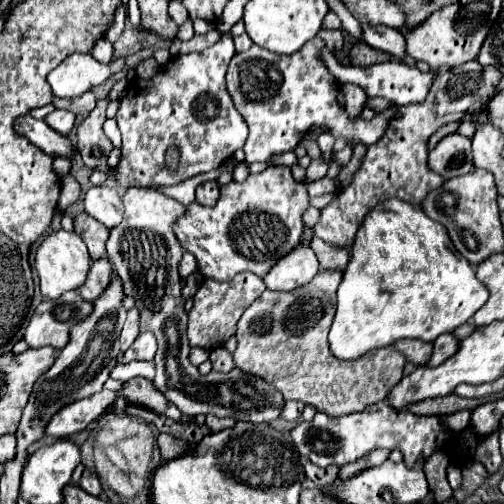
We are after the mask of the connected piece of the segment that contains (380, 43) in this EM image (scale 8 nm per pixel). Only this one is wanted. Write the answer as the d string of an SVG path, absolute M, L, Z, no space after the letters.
M364 25L362 31L364 31L364 41L370 47L376 47L380 51L386 51L388 55L392 55L398 61L404 61L406 59L408 53L406 53L404 35L398 33L396 29L390 29L390 27L384 27L384 25L378 25L378 27Z

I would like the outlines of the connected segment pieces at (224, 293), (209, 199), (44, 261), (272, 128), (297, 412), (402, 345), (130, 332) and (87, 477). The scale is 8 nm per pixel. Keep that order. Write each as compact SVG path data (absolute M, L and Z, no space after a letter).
M240 273L236 275L232 281L226 283L218 283L214 279L204 279L200 289L194 295L194 307L188 313L188 341L194 347L202 347L202 349L216 349L218 345L226 343L228 337L232 337L236 333L236 323L242 317L244 309L248 305L254 303L254 299L258 299L264 293L264 283L258 275L252 273Z
M206 181L196 187L196 201L200 205L212 207L218 201L218 185L214 181Z
M54 231L50 235L44 237L44 241L40 243L40 247L36 249L36 257L34 257L34 267L40 279L40 291L44 299L58 299L62 293L78 289L88 275L90 269L90 255L84 247L84 241L80 235L76 235L74 231Z
M316 37L292 55L276 55L252 45L248 51L232 57L226 73L226 87L234 107L250 127L250 135L244 145L246 163L266 161L276 153L294 149L300 133L307 133L314 126L327 127L335 138L344 137L362 145L372 145L384 135L388 119L396 115L396 107L378 113L370 121L359 116L347 122L347 112L337 101L338 83L320 59L320 51L324 47L326 43Z
M286 401L284 407L280 409L280 415L286 421L296 421L296 419L300 419L302 409L304 409L304 403L300 403L300 401Z
M402 339L402 341L396 343L396 349L408 361L412 361L414 365L424 365L430 359L430 355L432 355L434 345L432 343L424 343L420 339Z
M136 307L134 309L130 309L128 311L128 319L126 319L126 323L124 323L124 329L122 329L122 335L120 335L120 353L124 353L128 347L130 347L130 343L138 337L138 311L136 311Z
M86 469L84 473L82 473L82 481L80 481L80 487L86 491L86 493L90 493L90 495L102 495L102 485L100 485L100 479L98 479L98 475L94 473L94 471L90 471L90 469Z

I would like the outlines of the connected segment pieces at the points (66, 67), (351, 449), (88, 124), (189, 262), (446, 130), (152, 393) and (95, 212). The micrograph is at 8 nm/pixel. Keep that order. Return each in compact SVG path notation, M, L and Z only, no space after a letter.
M72 53L54 71L48 73L48 83L56 97L78 97L96 85L102 85L110 75L122 71L124 61L114 59L104 65L92 55Z
M374 403L364 411L348 413L344 417L328 417L326 413L316 413L312 421L300 421L290 433L292 443L300 455L308 457L318 467L328 465L346 465L360 455L370 453L372 449L398 449L404 455L404 463L412 467L420 455L430 457L436 449L442 449L450 441L450 433L440 425L440 419L434 415L414 415L410 411L392 411L386 403Z
M108 97L100 99L94 111L90 111L90 115L78 125L78 145L76 147L78 147L78 153L84 165L92 169L104 167L112 151L112 143L102 131L102 123L106 121L106 115L104 115L106 105L108 105Z
M186 251L186 253L182 255L182 261L180 261L178 271L180 271L180 279L188 279L188 277L196 271L196 257Z
M454 121L454 123L448 123L448 125L444 125L444 127L440 127L432 137L430 137L430 141L428 141L428 147L432 149L442 137L446 137L446 135L450 135L450 133L454 133L458 127L460 127L460 123L462 121Z
M134 377L130 381L126 381L120 389L120 393L126 401L130 401L132 405L140 405L140 407L148 407L154 413L164 413L168 407L166 397L154 387L152 381L144 379L144 377Z
M108 185L88 189L88 193L84 197L84 209L90 217L104 223L108 229L112 229L120 223L122 211L124 211L120 195L116 193L116 189L108 187Z

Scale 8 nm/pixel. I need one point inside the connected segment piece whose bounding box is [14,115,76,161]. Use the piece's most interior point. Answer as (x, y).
(40, 133)

